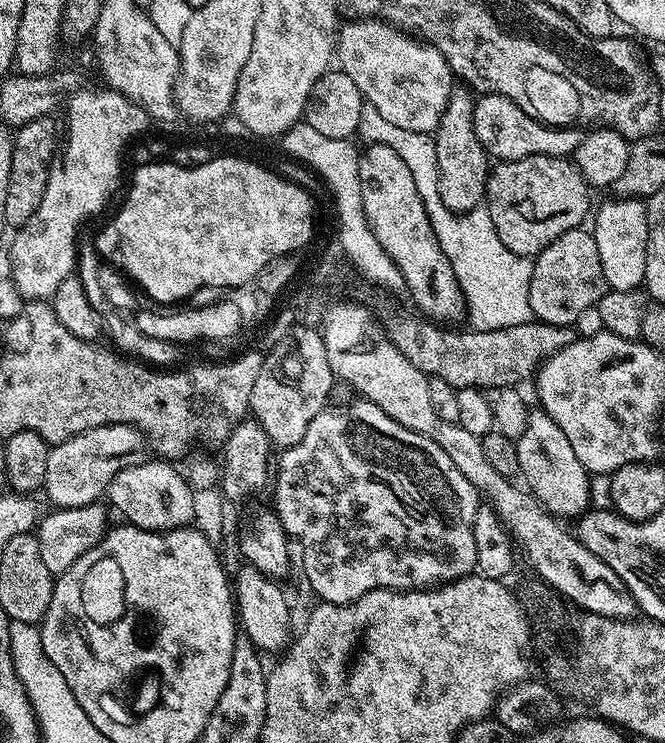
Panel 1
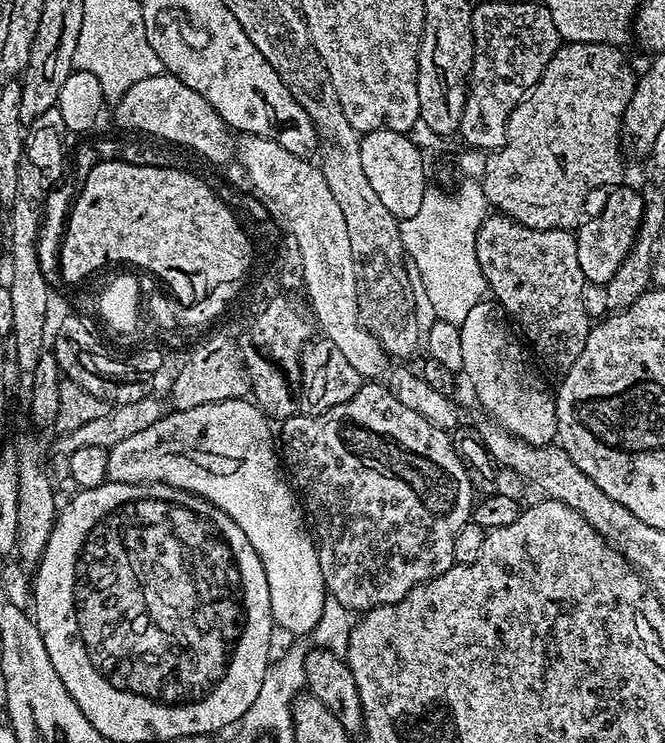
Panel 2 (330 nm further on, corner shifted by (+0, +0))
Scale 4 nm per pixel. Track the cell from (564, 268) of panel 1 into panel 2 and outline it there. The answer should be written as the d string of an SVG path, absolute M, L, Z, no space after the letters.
M489 214L484 217L482 226L478 230L476 253L478 262L482 266L482 274L488 283L488 292L496 303L504 307L509 321L518 329L531 355L541 365L544 363L552 372L557 374L568 372L570 366L578 362L578 354L582 354L582 346L586 346L590 327L590 318L582 307L582 290L586 281L582 274L582 266L578 266L575 235L562 228L534 230L530 226L522 226L508 216Z

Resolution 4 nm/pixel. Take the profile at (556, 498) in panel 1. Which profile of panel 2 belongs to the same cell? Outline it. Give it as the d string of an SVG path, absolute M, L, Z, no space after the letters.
M492 298L479 300L459 326L463 375L472 383L477 402L489 412L485 413L522 442L535 448L551 445L556 440L556 397L536 373L537 365L518 339L504 307Z

